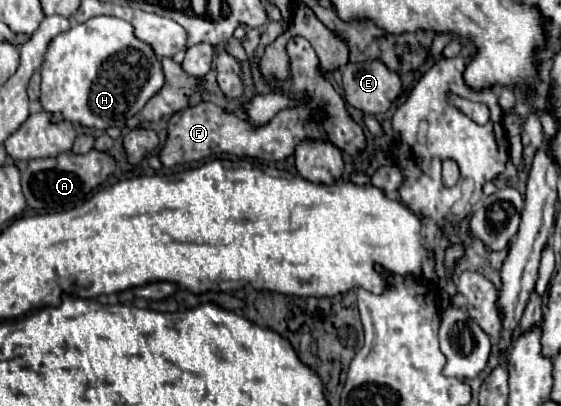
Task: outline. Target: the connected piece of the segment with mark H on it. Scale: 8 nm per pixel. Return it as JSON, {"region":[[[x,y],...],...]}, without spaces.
{"region":[[[95,16],[83,24],[75,24],[71,30],[57,34],[45,54],[41,66],[41,104],[51,112],[55,122],[67,118],[69,122],[89,128],[107,130],[109,126],[125,128],[127,116],[135,116],[163,86],[163,70],[153,48],[133,34],[133,26],[115,16]]]}

